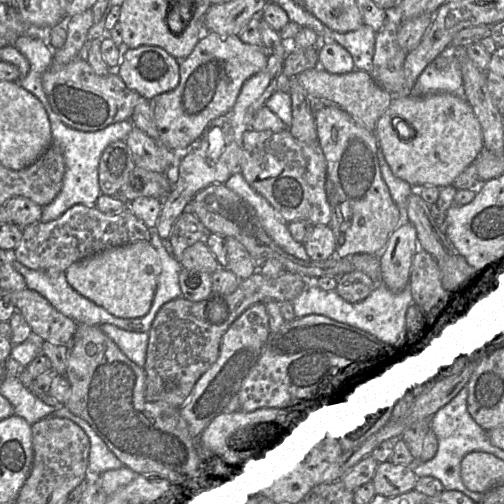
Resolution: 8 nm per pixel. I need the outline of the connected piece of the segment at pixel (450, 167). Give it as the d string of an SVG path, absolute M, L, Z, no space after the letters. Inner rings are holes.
M451 93L430 94L423 97L416 95L394 96L390 106L380 117L375 135L378 139L385 160L393 174L414 186L436 186L444 188L451 186L455 179L474 163L481 150L485 147L483 133L471 104L466 98ZM403 119L412 129L407 139L398 136L394 121Z

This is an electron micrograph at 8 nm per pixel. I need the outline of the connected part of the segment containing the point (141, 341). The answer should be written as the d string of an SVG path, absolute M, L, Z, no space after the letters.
M108 323L99 327L132 362L143 368L146 362L149 332L127 331Z

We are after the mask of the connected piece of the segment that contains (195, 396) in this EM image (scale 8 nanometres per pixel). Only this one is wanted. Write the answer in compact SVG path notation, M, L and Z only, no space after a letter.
M264 303L250 306L229 327L222 337L217 360L200 377L188 400L180 408L180 414L194 438L199 437L212 420L226 413L228 404L240 391L248 373L257 363L269 336L269 318Z

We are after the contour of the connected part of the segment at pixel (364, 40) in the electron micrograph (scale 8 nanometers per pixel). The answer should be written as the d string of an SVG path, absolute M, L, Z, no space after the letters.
M362 25L351 32L339 33L325 27L321 42L336 42L352 56L354 68L371 74L375 52L376 32L371 26Z

